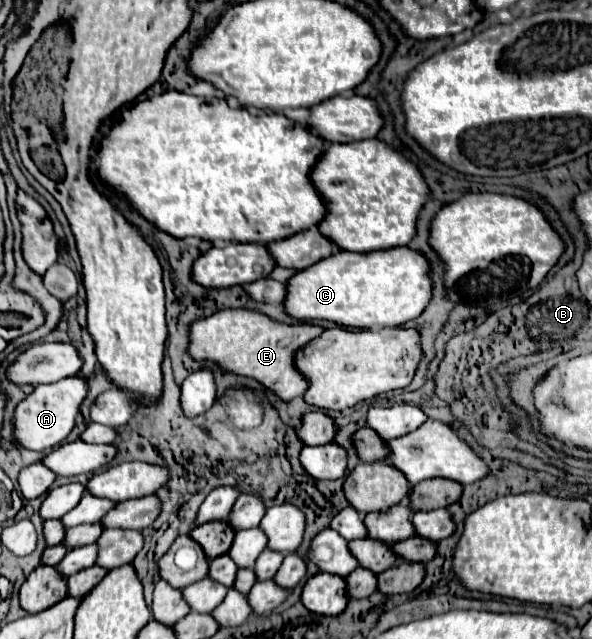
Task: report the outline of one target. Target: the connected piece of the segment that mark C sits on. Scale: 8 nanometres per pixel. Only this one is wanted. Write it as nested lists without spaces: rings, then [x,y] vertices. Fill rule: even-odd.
[[[410,247],[370,253],[338,251],[322,259],[322,263],[302,269],[286,285],[288,295],[284,307],[292,317],[300,321],[324,319],[358,329],[400,327],[416,319],[432,299],[430,261],[422,251]]]

